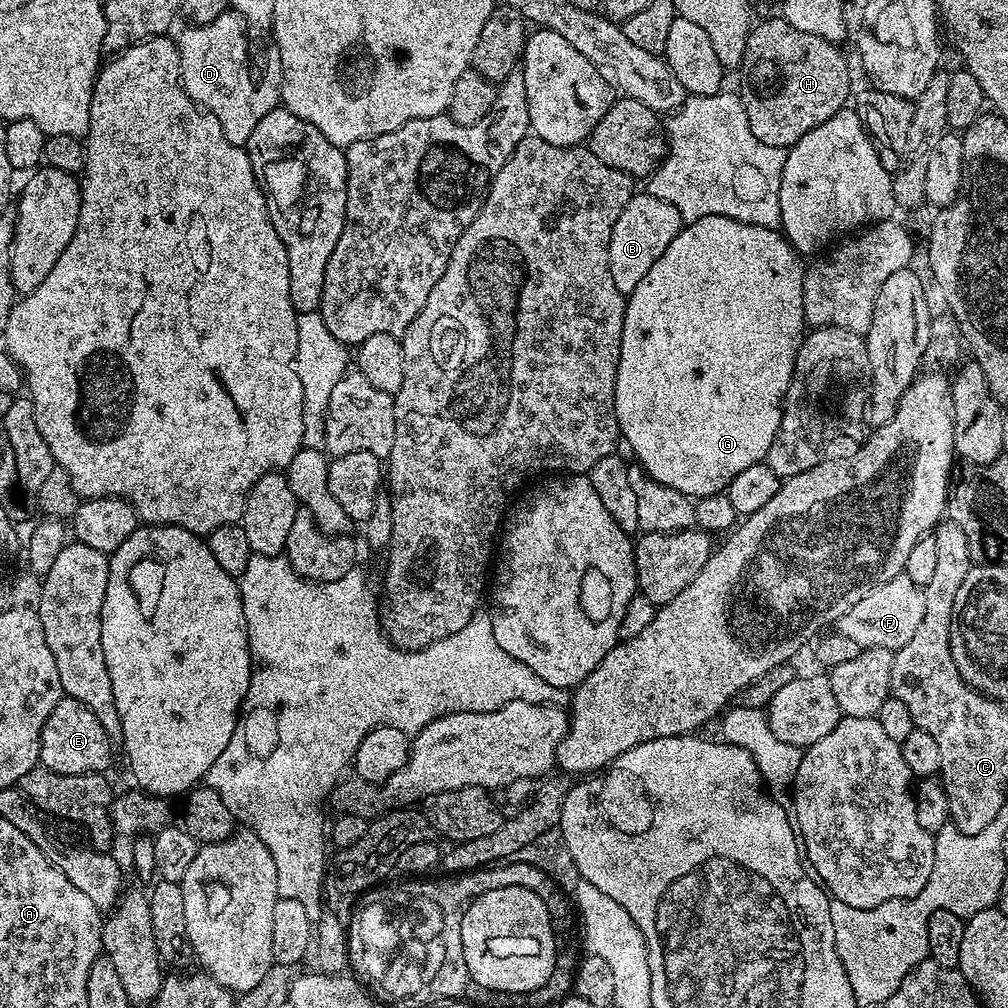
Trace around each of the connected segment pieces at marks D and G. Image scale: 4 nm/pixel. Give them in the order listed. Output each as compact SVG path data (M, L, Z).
M229 10L214 18L214 22L194 24L185 29L176 40L176 48L180 52L180 83L184 85L184 93L199 108L218 118L218 126L222 126L222 134L226 134L229 142L247 145L250 134L254 134L254 126L258 126L258 122L262 122L262 118L266 118L266 114L277 107L278 96L275 91L263 92L252 77L252 68L248 65L250 33L244 26L243 18L237 12Z
M707 216L706 218L698 218L697 220L685 223L680 229L679 234L674 238L674 242L670 242L670 246L666 246L666 250L662 254L662 258L658 258L658 262L654 262L654 266L650 266L646 278L642 278L642 282L638 282L638 286L634 286L632 293L626 297L624 306L624 325L622 326L622 346L620 347L620 361L618 362L618 374L616 375L616 397L614 398L614 406L616 407L616 417L618 418L618 426L623 443L632 447L635 463L639 464L644 471L650 474L650 478L654 478L659 484L670 486L674 490L678 490L682 494L699 498L709 496L715 492L724 492L728 483L734 478L738 478L738 474L742 474L742 470L746 470L749 466L761 463L767 457L770 446L774 442L774 438L778 434L778 426L780 425L780 410L784 403L784 395L792 381L792 371L794 370L794 362L796 355L800 349L800 342L806 335L806 325L804 323L804 311L802 310L802 282L804 281L805 265L802 263L802 257L799 252L793 248L790 241L784 236L783 231L767 228L766 226L754 226L753 224L743 224L734 218L726 218L725 216Z

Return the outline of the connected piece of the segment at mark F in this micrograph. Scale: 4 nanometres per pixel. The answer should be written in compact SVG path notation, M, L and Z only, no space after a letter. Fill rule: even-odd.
M903 574L890 578L890 582L882 582L862 602L854 602L846 614L837 620L835 631L846 634L861 648L890 648L897 649L906 646L910 638L918 631L922 622L922 614L926 614L926 598L923 587Z

